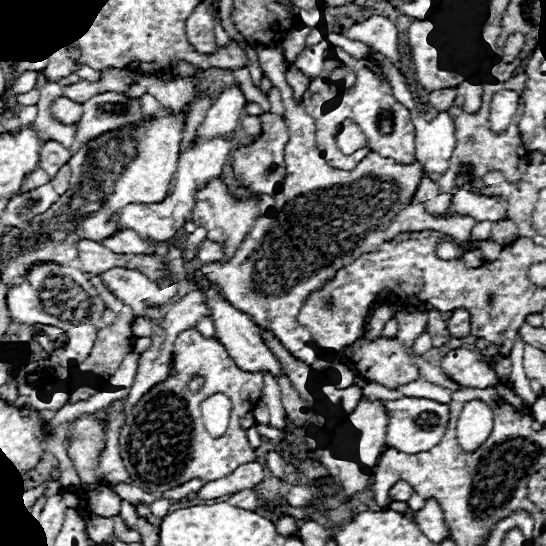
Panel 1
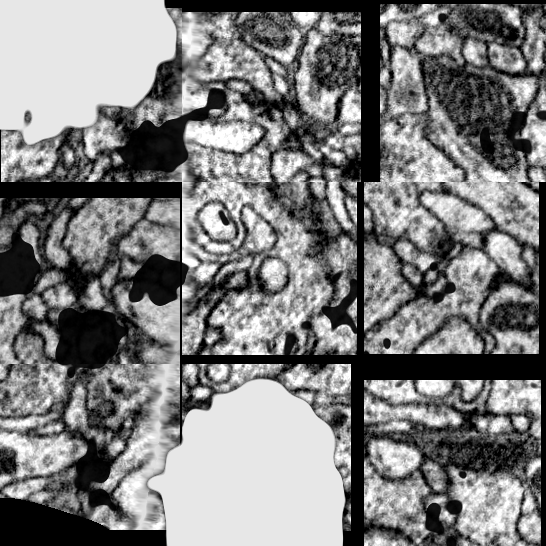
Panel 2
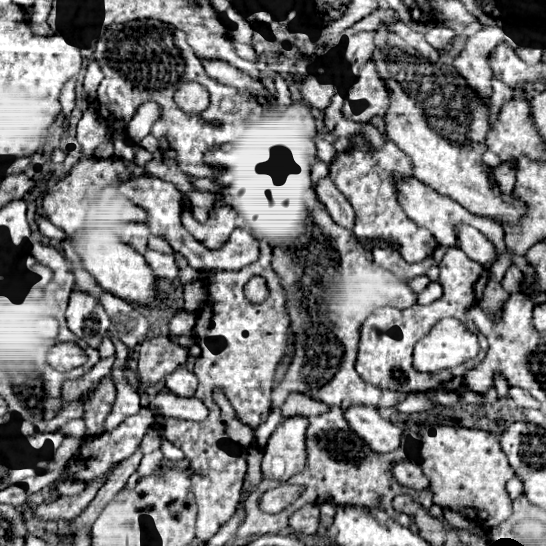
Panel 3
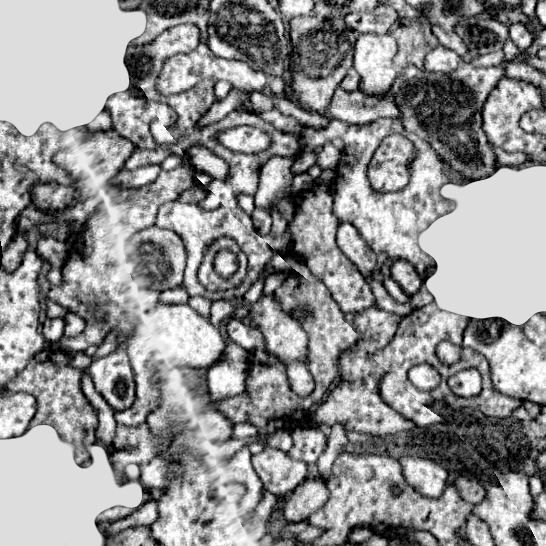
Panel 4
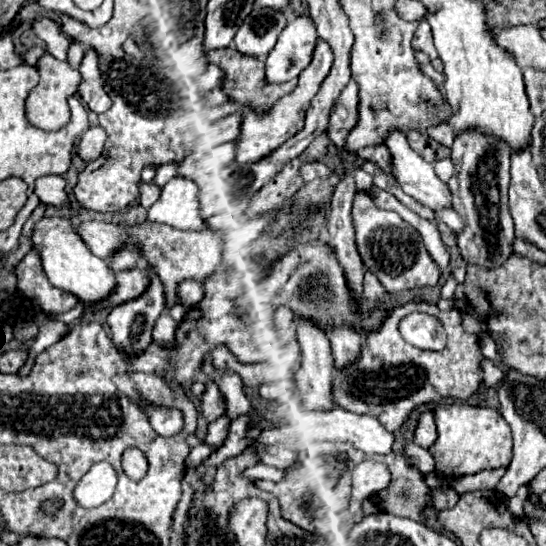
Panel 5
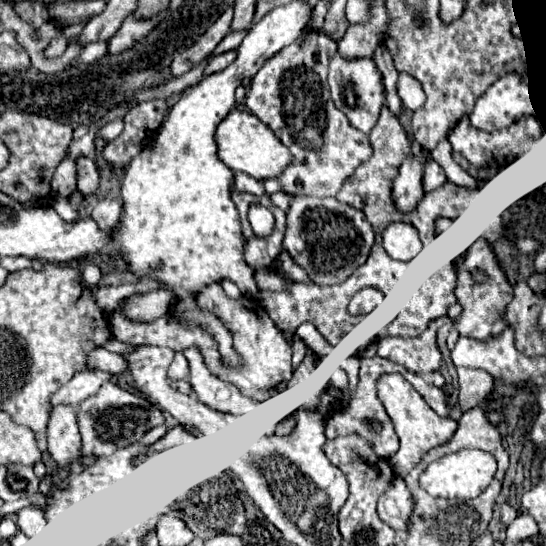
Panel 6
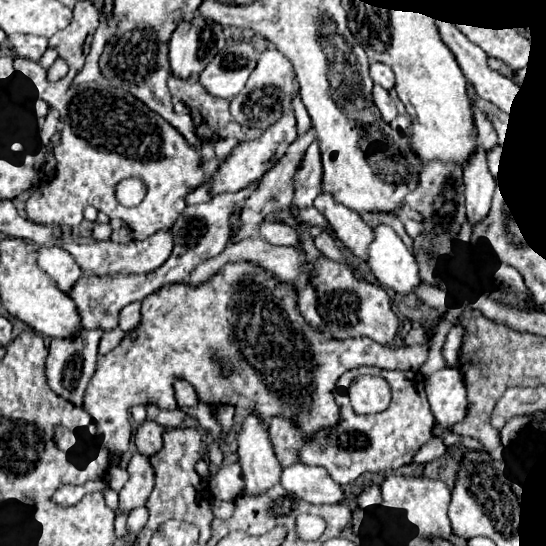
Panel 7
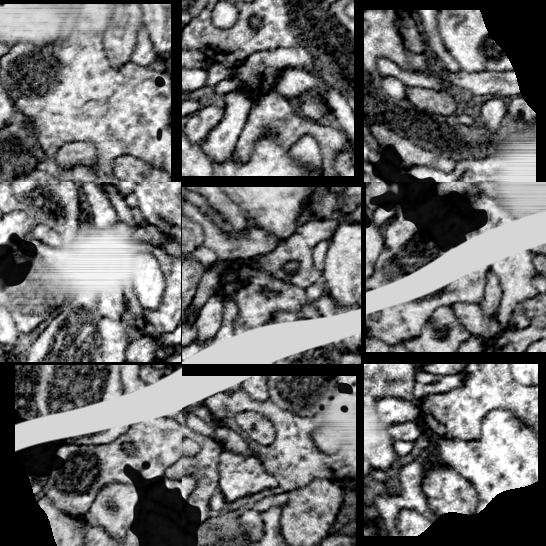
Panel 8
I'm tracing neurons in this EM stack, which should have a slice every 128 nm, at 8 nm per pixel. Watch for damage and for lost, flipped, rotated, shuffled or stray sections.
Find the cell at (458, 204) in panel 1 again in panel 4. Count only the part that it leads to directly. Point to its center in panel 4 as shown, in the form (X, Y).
(312, 494)

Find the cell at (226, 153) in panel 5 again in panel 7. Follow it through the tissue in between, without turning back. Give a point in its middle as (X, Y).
(198, 196)

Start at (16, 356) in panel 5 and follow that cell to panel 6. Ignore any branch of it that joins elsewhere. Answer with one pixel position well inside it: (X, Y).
(433, 176)

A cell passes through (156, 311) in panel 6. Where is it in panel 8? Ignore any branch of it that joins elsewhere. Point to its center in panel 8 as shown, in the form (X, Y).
(259, 240)

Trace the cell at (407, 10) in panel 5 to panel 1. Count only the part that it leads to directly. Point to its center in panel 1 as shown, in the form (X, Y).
(38, 177)

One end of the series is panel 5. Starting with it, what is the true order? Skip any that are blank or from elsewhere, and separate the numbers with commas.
5, 7, 1, 3, 2, 4, 8, 6

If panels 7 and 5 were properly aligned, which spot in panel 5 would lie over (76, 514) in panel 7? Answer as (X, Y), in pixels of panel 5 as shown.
(148, 488)

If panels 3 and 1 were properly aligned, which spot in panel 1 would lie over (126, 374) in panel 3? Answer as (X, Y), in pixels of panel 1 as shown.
(473, 371)

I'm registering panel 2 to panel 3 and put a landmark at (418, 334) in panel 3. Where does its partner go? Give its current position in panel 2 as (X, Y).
(424, 327)

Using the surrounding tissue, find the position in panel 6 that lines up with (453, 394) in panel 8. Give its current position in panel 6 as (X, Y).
(419, 103)

